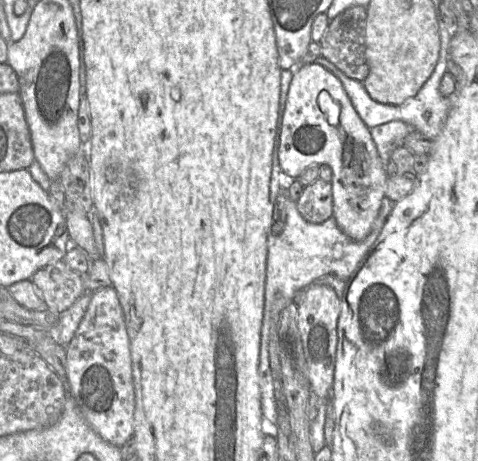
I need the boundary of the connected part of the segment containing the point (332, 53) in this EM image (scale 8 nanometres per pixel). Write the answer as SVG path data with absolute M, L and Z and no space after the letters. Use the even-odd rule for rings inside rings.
M352 6L333 18L320 40L321 56L346 76L363 82L369 74L365 57L367 7Z

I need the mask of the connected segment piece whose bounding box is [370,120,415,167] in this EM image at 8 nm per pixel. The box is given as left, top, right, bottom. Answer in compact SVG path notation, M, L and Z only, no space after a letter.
M400 120L375 126L373 130L370 130L371 137L377 144L379 156L385 167L387 167L393 151L404 146L405 138L413 130L415 130L414 127Z

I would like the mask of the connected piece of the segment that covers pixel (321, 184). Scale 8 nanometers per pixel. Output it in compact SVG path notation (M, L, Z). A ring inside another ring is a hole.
M318 178L305 186L297 201L297 208L301 216L310 223L319 224L329 219L333 214L331 183Z

